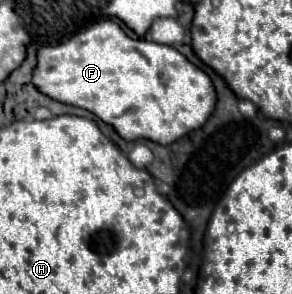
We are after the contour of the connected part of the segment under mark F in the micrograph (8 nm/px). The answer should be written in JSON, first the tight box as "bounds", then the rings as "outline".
{"bounds":[31,19,215,145],"outline":[[[103,19],[87,27],[85,31],[79,31],[65,43],[39,47],[31,81],[43,95],[59,103],[91,111],[127,141],[149,139],[153,143],[169,145],[185,133],[199,129],[215,109],[215,89],[205,71],[189,63],[177,49],[169,45],[129,39],[123,29],[109,19]]]}

